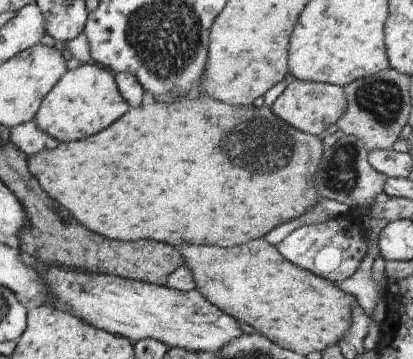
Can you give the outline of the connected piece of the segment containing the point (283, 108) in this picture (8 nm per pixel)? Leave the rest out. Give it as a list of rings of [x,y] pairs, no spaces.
[[[295,79],[288,84],[270,109],[293,128],[323,138],[325,130],[336,124],[337,120],[345,114],[347,100],[345,100],[345,92],[343,92],[342,86]]]

